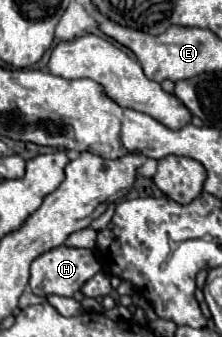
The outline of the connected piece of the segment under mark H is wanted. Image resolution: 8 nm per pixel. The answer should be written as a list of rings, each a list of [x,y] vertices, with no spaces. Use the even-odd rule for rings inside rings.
[[[55,247],[41,257],[37,257],[31,265],[31,279],[29,287],[35,295],[47,297],[47,295],[61,295],[61,297],[73,297],[75,291],[81,289],[81,285],[91,279],[101,269],[101,263],[97,259],[97,253],[93,249],[77,249],[77,247]]]

